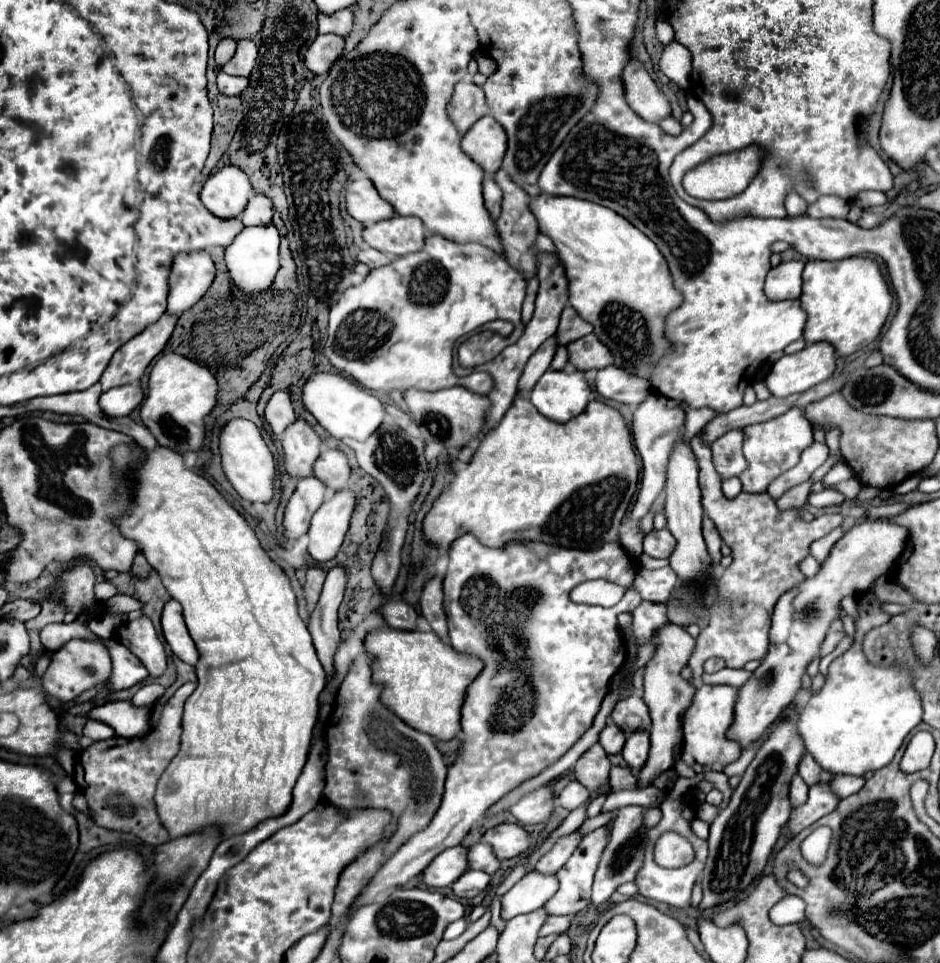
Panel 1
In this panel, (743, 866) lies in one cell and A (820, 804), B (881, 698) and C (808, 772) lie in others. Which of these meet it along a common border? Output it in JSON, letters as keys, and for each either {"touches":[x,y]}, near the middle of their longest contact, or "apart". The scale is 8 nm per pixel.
{"A":{"touches":[788,817]},"B":{"touches":[800,735]},"C":{"touches":[798,762]}}

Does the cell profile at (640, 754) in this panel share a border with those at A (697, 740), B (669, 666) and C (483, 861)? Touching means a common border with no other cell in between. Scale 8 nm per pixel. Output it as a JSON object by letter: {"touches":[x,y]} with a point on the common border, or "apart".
{"A":"apart","B":{"touches":[648,752]},"C":"apart"}

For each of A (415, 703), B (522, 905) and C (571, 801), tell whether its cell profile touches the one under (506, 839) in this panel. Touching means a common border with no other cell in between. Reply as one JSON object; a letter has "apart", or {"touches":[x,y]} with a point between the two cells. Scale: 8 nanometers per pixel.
{"A":"apart","B":"apart","C":"apart"}

